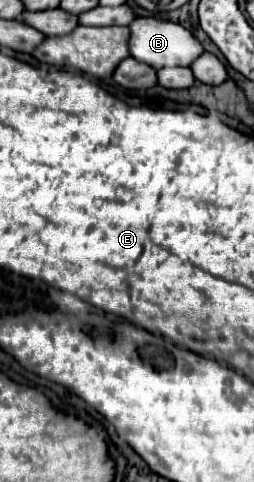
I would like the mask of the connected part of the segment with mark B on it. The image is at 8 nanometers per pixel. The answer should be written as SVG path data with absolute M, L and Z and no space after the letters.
M135 18L129 24L129 54L135 56L135 60L145 62L153 68L189 66L195 58L199 58L203 54L203 46L181 24L157 20L157 18Z

